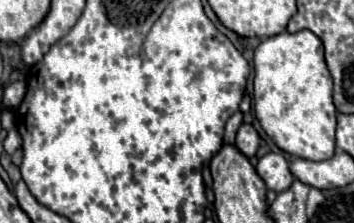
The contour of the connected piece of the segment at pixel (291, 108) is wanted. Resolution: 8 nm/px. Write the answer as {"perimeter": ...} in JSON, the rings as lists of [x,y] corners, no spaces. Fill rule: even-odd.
{"perimeter":[[[307,29],[297,33],[283,31],[259,43],[253,63],[253,110],[273,143],[293,157],[311,161],[331,159],[335,153],[337,111],[331,99],[333,79],[325,65],[321,39]]]}

